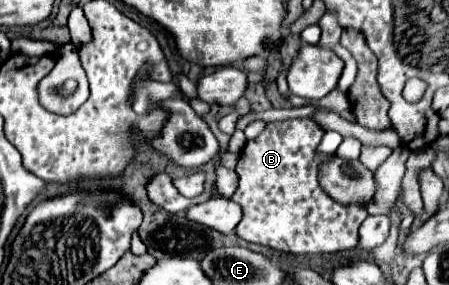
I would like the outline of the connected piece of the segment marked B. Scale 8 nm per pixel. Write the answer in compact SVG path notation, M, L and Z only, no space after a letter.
M288 119L268 123L266 129L242 149L240 161L236 165L238 173L238 189L234 193L234 201L242 205L244 217L236 227L236 233L250 243L266 245L286 253L334 253L344 249L354 249L358 245L358 227L368 217L366 205L352 203L340 205L332 201L318 183L318 167L330 159L330 155L320 153L318 145L322 141L324 129L312 119Z

